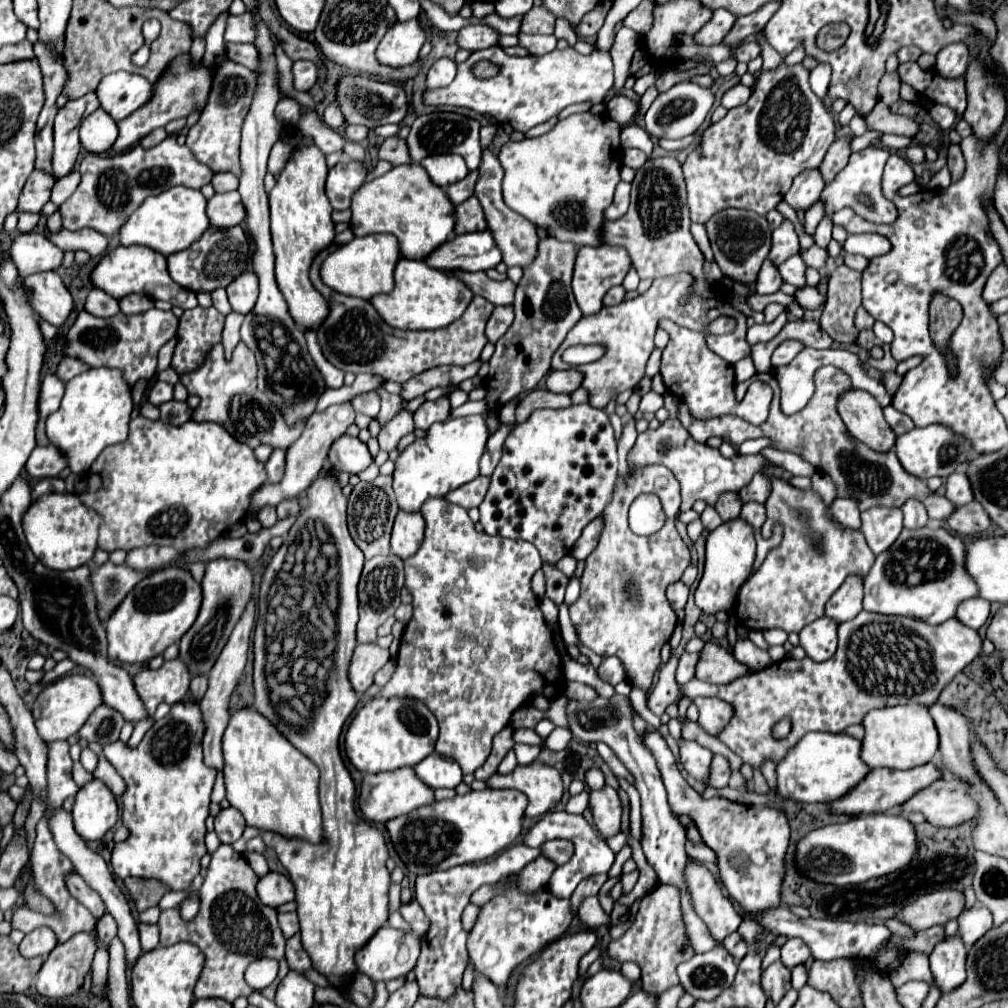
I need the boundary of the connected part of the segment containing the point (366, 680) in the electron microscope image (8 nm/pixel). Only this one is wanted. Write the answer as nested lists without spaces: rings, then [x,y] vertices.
[[[378,643],[356,645],[354,655],[352,655],[352,663],[348,669],[348,677],[350,677],[354,691],[364,693],[372,685],[374,673],[378,669],[382,669],[388,661],[390,661],[388,649],[378,647]]]

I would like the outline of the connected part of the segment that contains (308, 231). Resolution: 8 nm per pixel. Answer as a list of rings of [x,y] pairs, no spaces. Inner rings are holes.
[[[296,147],[292,159],[286,163],[284,171],[278,175],[278,181],[270,195],[270,219],[272,219],[272,243],[276,257],[276,283],[282,291],[290,317],[304,331],[318,329],[322,319],[326,319],[326,311],[330,311],[330,303],[310,285],[310,263],[314,257],[334,243],[334,223],[332,223],[332,207],[324,193],[328,167],[324,161],[324,153],[318,147]]]

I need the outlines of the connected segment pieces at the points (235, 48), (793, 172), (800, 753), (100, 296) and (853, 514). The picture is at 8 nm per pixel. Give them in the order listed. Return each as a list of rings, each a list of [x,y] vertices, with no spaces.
[[[228,43],[226,51],[228,51],[228,59],[230,61],[242,63],[248,69],[258,69],[258,63],[262,63],[260,55],[258,55],[258,49],[254,45],[248,45],[248,43]]]
[[[780,63],[778,69],[762,73],[752,97],[742,107],[730,109],[722,121],[710,125],[682,165],[688,191],[686,203],[690,207],[690,221],[704,223],[726,207],[748,209],[758,215],[766,215],[768,211],[776,209],[776,205],[790,189],[794,177],[806,169],[816,169],[822,163],[828,147],[834,141],[834,133],[834,115],[822,105],[822,99],[812,93],[808,85],[808,71],[802,65],[786,67]]]
[[[806,733],[796,747],[792,747],[776,767],[778,773],[778,793],[786,799],[802,801],[802,803],[818,803],[818,801],[836,801],[842,795],[850,793],[866,775],[870,767],[862,763],[860,757],[862,741],[854,739],[846,733]]]
[[[92,289],[86,297],[86,305],[84,309],[96,317],[112,317],[116,315],[118,309],[118,301],[114,297],[110,297],[108,293],[104,293],[102,289]]]
[[[834,499],[834,503],[830,505],[830,513],[842,527],[860,529],[860,511],[852,499]]]

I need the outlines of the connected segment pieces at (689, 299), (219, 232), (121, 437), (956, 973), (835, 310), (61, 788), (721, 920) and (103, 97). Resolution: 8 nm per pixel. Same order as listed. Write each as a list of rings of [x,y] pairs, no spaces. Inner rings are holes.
[[[678,273],[672,277],[660,277],[660,279],[654,279],[652,287],[646,293],[642,293],[634,299],[628,299],[616,307],[604,307],[598,315],[582,317],[570,329],[564,343],[554,353],[552,369],[582,371],[582,375],[584,375],[582,389],[588,391],[588,403],[592,407],[604,409],[612,401],[612,397],[616,397],[624,391],[636,389],[638,383],[642,381],[646,361],[648,361],[650,353],[654,351],[654,333],[658,331],[660,319],[670,319],[676,325],[682,325],[686,329],[702,329],[702,325],[706,325],[710,319],[716,319],[720,313],[734,315],[738,319],[738,327],[732,333],[732,337],[712,337],[712,343],[708,343],[708,347],[716,355],[720,355],[724,361],[732,363],[732,351],[736,351],[736,335],[746,335],[746,329],[748,329],[744,313],[734,309],[732,303],[728,301],[728,295],[724,295],[722,291],[714,289],[710,297],[704,297],[704,295],[694,295],[692,285],[694,285],[694,277],[686,275],[686,273]],[[684,297],[686,297],[686,303],[682,305],[680,299],[684,299]],[[572,345],[602,345],[602,347],[606,347],[606,353],[598,361],[592,361],[588,365],[568,365],[568,363],[564,363],[562,353]]]
[[[236,225],[230,229],[210,227],[206,231],[206,235],[202,235],[200,241],[196,241],[192,247],[166,257],[170,277],[178,285],[188,287],[190,291],[196,291],[196,293],[228,287],[238,275],[248,271],[250,259],[252,259],[252,245],[250,245],[250,237],[242,225]],[[220,255],[230,255],[230,259],[226,263],[222,263]]]
[[[88,369],[70,379],[60,403],[60,409],[46,419],[46,437],[52,447],[60,449],[72,473],[82,475],[90,469],[104,447],[122,443],[128,437],[128,421],[132,413],[132,395],[128,383],[114,369]]]
[[[950,935],[930,953],[930,969],[934,973],[936,985],[942,993],[948,993],[964,983],[966,979],[966,945],[962,937]]]
[[[840,265],[828,279],[828,301],[820,319],[821,329],[834,339],[840,335],[840,343],[854,343],[858,331],[852,325],[854,313],[861,306],[862,274],[846,265]],[[840,325],[840,331],[834,327]],[[836,333],[836,335],[834,335]]]
[[[54,741],[48,745],[48,799],[52,805],[60,807],[68,795],[78,793],[78,785],[72,779],[72,759],[68,755],[66,741]]]
[[[688,859],[684,879],[686,893],[692,899],[694,911],[708,925],[716,941],[722,941],[726,935],[738,929],[742,917],[738,915],[738,911],[734,911],[732,901],[720,889],[716,877],[702,863]]]
[[[136,73],[106,75],[96,89],[96,95],[100,99],[100,107],[114,121],[128,117],[138,107],[148,103],[150,93],[152,93],[152,85]]]

